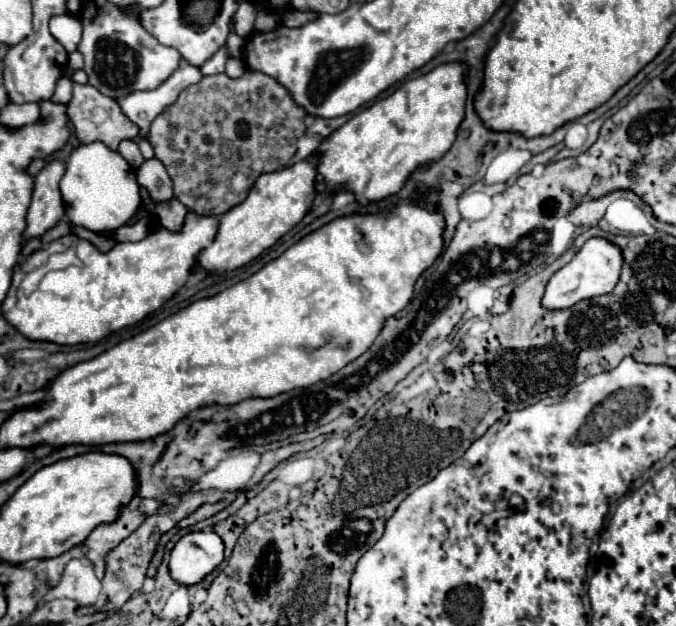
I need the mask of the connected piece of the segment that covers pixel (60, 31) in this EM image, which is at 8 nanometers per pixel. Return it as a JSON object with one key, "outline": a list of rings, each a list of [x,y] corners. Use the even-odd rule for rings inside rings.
{"outline":[[[71,13],[55,15],[49,21],[51,35],[65,47],[67,53],[73,53],[79,45],[79,37],[83,33],[83,25],[79,25],[79,17]]]}

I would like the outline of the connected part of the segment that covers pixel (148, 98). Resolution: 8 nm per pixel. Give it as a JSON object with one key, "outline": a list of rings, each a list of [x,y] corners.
{"outline":[[[185,65],[183,69],[177,69],[163,85],[159,85],[157,89],[151,91],[135,91],[127,97],[119,97],[117,103],[123,111],[123,115],[127,115],[137,127],[139,127],[139,137],[147,137],[149,127],[153,123],[153,119],[163,113],[163,109],[171,107],[179,93],[197,83],[201,79],[201,69],[193,67],[193,65]]]}

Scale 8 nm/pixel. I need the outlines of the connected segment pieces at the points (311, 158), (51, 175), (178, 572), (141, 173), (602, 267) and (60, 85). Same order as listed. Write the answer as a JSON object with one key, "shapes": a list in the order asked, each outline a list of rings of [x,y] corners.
{"shapes":[[[[311,153],[289,167],[263,173],[251,187],[247,199],[221,217],[215,241],[197,257],[197,269],[211,269],[211,273],[231,271],[243,267],[251,259],[259,257],[265,249],[275,245],[277,239],[281,239],[305,217],[313,199],[317,197],[317,163],[319,153]]],[[[49,161],[37,175],[33,185],[33,197],[27,211],[25,237],[41,237],[45,231],[55,227],[65,217],[63,197],[59,193],[59,181],[65,173],[65,163]]],[[[195,531],[177,541],[169,573],[179,585],[195,585],[223,561],[223,541],[213,531]]],[[[157,157],[145,161],[137,169],[137,181],[139,181],[139,185],[149,189],[155,203],[165,203],[165,201],[173,199],[173,183],[167,175],[165,165]]],[[[589,239],[581,247],[581,251],[549,279],[541,305],[545,309],[569,309],[571,305],[575,305],[583,299],[611,293],[619,281],[621,265],[623,265],[623,255],[621,255],[621,249],[617,245],[613,245],[605,239]]],[[[67,75],[59,77],[59,81],[57,81],[57,87],[55,87],[55,93],[53,93],[51,101],[53,101],[53,103],[57,103],[57,105],[67,105],[67,103],[71,101],[71,85],[73,85],[71,77],[67,77]]]]}

